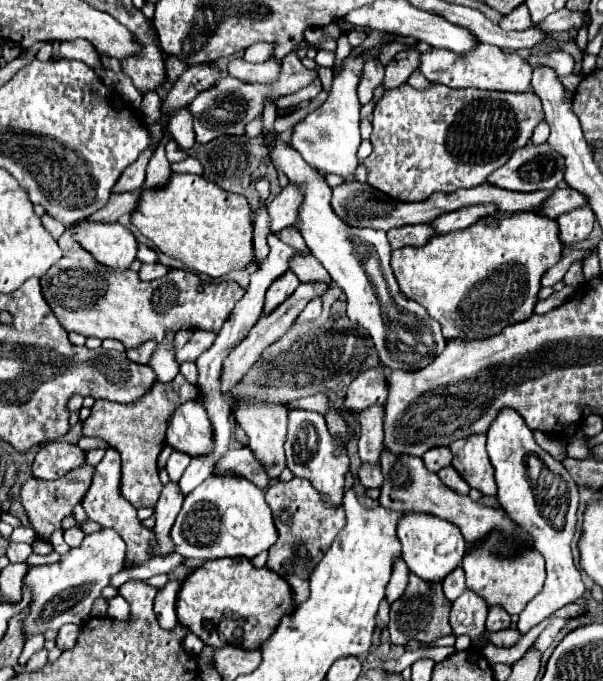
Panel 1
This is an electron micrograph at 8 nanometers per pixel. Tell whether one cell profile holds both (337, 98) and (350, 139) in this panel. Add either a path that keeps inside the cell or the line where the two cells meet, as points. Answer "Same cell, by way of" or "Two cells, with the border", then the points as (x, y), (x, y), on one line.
Same cell, by way of (343, 117)

